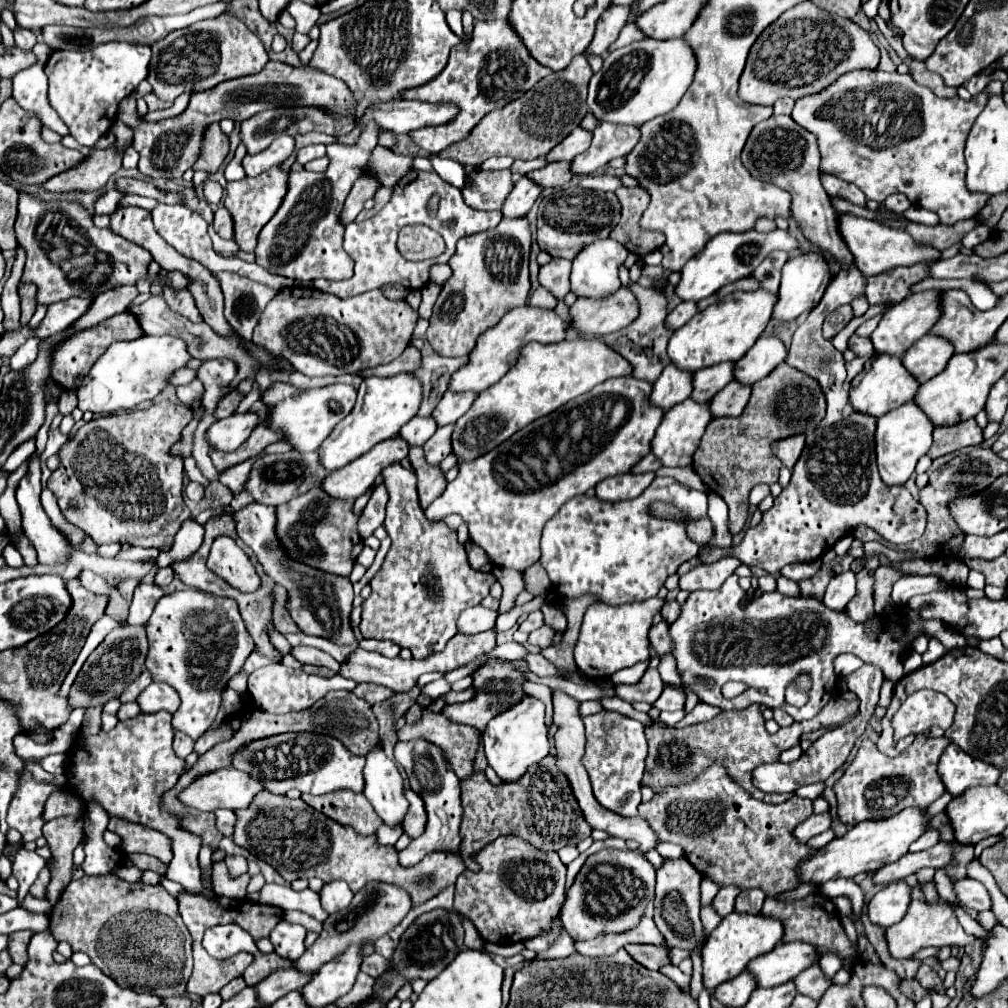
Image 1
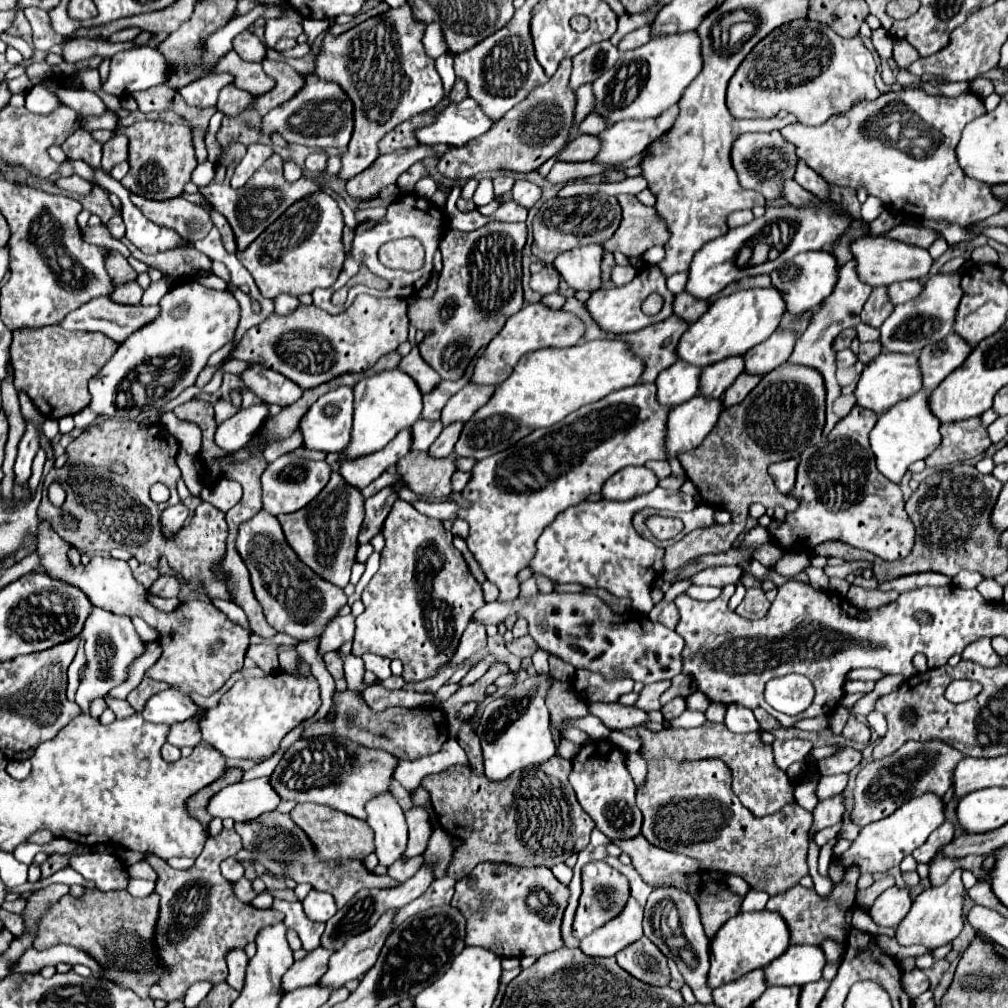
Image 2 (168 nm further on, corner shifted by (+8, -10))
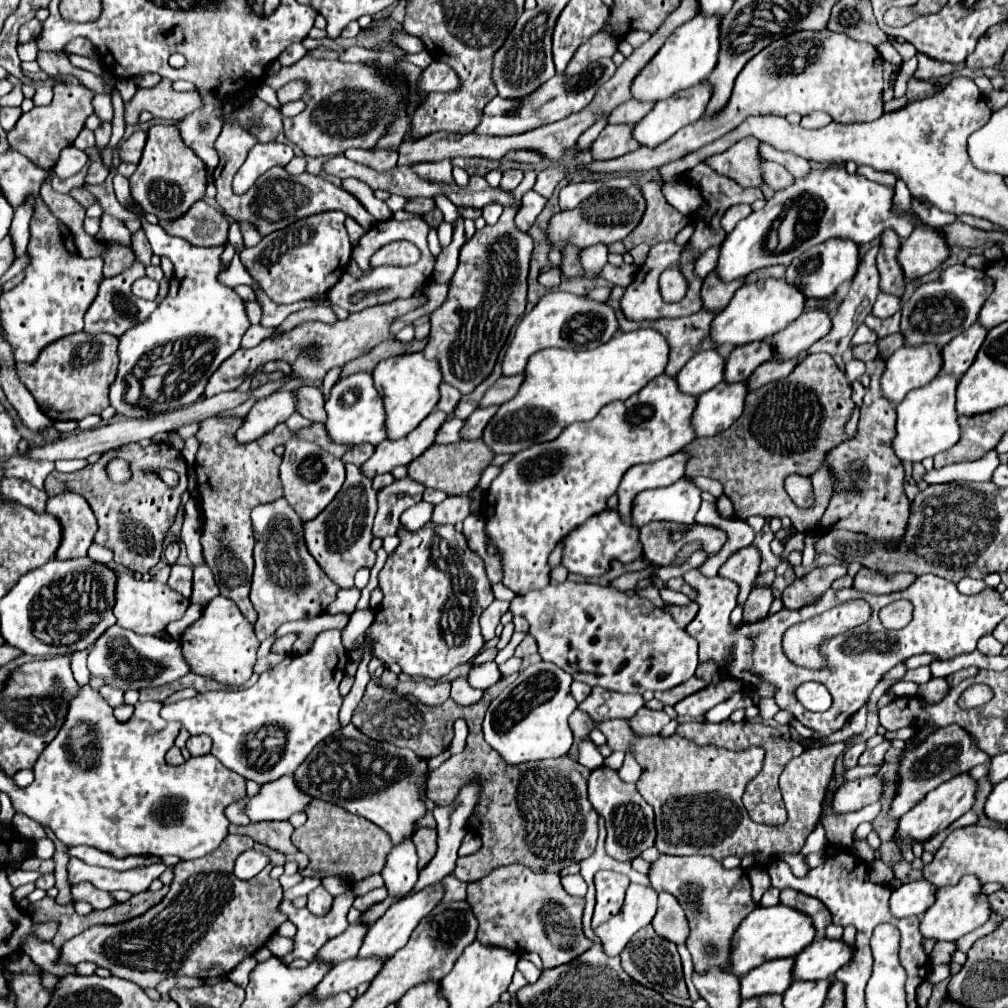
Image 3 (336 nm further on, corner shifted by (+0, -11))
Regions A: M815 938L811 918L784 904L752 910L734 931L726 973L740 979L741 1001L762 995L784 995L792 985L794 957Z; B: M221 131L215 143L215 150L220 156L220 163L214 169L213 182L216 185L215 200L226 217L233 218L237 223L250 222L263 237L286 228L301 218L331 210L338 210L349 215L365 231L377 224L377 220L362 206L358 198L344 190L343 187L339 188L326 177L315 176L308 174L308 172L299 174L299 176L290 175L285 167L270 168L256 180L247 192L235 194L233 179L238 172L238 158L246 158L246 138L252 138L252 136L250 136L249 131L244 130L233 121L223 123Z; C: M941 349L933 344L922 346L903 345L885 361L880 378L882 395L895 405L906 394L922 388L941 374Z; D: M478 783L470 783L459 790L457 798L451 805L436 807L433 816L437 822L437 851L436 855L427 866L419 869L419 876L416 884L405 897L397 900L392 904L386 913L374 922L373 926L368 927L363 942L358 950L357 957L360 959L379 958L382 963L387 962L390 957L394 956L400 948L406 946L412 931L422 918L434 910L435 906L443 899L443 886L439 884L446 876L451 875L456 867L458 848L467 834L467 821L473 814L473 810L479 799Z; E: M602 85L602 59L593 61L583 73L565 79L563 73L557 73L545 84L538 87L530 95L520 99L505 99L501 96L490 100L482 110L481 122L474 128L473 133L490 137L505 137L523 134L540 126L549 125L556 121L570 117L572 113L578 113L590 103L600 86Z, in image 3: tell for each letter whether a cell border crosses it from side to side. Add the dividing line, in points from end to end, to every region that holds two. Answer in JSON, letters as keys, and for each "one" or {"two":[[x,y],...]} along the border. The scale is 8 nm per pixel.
{"A":{"two":[[793,958],[782,957],[764,961],[740,979]]},"B":"one","C":"one","D":{"two":[[438,883],[427,885],[407,895]]},"E":"one"}

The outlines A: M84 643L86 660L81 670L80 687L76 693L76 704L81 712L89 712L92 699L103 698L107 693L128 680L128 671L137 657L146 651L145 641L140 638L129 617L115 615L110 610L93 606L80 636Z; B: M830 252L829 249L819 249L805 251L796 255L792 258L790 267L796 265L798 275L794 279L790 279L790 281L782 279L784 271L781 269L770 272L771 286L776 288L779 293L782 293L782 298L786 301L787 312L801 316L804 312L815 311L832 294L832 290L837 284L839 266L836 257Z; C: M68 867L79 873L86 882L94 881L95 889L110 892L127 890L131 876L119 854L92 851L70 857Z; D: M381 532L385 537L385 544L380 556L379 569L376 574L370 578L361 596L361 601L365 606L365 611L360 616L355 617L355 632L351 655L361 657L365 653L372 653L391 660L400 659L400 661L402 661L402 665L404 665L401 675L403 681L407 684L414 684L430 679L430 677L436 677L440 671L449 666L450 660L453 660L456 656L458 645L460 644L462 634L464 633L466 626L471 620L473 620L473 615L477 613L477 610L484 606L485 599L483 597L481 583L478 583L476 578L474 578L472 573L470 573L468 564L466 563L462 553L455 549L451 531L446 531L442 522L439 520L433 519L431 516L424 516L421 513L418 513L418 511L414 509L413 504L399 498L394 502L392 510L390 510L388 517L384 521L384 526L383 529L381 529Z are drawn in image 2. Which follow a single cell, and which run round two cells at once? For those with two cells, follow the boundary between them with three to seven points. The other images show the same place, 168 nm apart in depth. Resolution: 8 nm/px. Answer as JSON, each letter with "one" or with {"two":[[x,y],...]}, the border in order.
{"A":"one","B":"one","C":"one","D":"one"}

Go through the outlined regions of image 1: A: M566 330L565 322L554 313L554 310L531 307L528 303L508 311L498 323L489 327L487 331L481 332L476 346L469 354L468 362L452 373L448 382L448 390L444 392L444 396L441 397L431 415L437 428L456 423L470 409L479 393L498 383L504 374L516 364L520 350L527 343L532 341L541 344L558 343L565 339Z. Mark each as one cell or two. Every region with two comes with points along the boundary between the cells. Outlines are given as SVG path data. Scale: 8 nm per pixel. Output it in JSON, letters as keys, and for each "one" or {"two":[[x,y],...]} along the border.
{"A":{"two":[[448,390],[455,392],[471,390],[477,394]]}}

